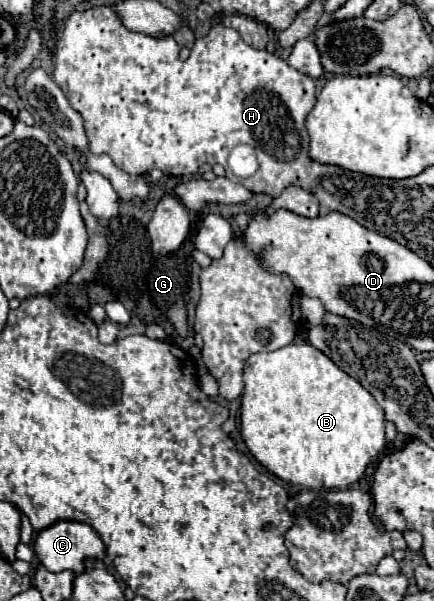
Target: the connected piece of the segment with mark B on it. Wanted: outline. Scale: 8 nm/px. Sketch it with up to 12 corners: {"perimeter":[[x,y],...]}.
{"perimeter":[[310,343],[254,353],[240,433],[276,477],[348,489],[384,409]]}

